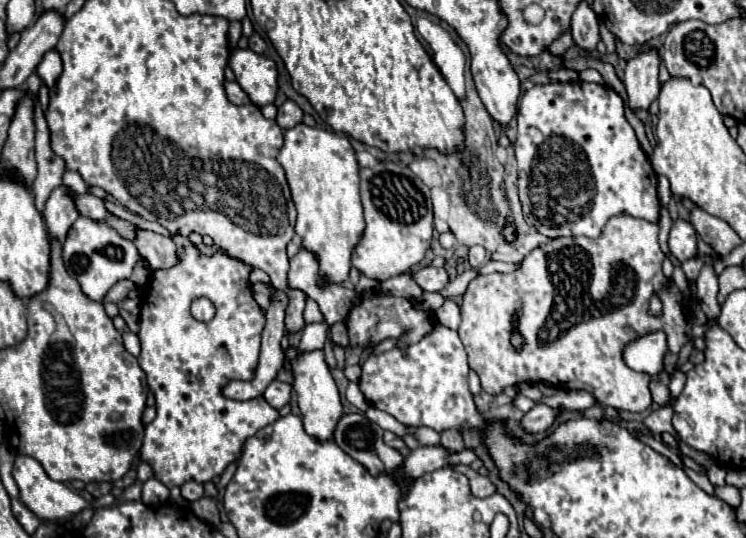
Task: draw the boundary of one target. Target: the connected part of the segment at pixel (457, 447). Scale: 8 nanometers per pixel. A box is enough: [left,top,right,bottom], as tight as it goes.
[442,430,464,454]

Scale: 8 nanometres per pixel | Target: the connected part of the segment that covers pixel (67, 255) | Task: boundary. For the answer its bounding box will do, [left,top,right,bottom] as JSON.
[62,216,140,302]

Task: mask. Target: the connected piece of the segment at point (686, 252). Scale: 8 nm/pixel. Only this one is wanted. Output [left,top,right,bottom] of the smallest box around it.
[668,220,698,262]

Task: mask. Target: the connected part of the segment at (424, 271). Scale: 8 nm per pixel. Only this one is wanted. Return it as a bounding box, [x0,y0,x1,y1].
[414,264,448,292]

